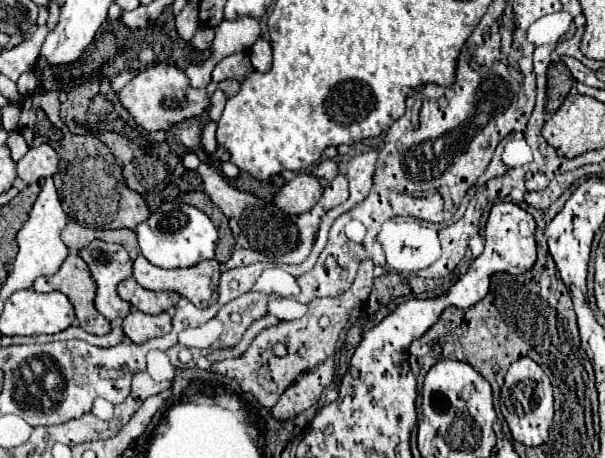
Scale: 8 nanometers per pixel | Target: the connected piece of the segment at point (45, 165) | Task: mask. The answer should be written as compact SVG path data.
M39 145L27 151L27 155L17 163L17 175L25 183L35 183L41 177L57 173L59 155L51 145Z

